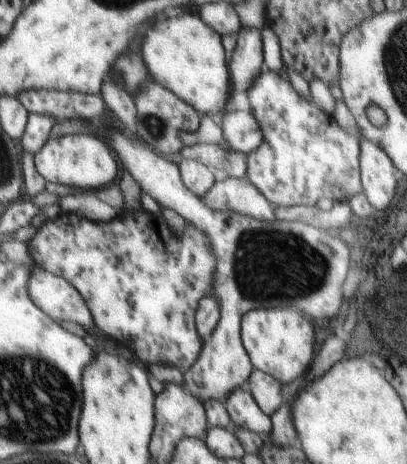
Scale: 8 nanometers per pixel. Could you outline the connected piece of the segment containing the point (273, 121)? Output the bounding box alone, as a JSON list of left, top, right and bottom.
[246,68,364,207]

